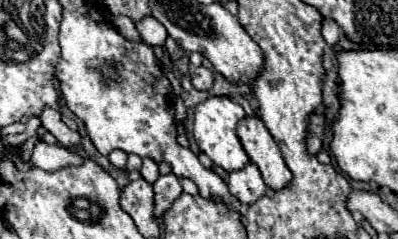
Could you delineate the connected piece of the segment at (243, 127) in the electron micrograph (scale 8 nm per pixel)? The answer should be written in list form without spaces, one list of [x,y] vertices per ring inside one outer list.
[[[247,116],[237,126],[237,134],[239,134],[239,140],[241,140],[247,156],[251,158],[251,162],[259,166],[265,184],[269,188],[273,188],[275,192],[287,188],[287,184],[293,180],[293,174],[287,168],[275,140],[273,140],[271,132],[265,128],[265,124],[259,118]]]

